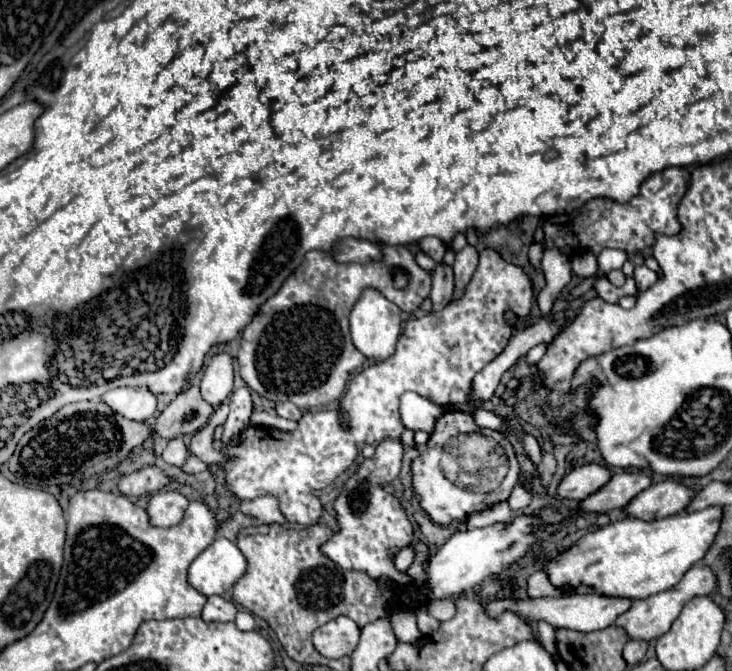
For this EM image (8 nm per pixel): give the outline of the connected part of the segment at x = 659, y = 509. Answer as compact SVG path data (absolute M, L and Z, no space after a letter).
M663 480L635 496L629 502L629 508L625 508L625 512L641 520L657 520L679 514L691 504L693 496L695 492L685 484L677 480Z

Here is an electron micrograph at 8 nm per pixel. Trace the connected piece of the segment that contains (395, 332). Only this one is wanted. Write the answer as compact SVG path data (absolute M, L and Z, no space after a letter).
M367 288L351 312L351 340L355 348L365 358L383 362L395 352L399 334L401 334L401 310L393 302L385 300L385 296L381 296L377 290Z

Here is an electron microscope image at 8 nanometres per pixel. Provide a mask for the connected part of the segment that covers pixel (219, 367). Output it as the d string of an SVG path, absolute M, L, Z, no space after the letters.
M217 354L211 360L207 370L203 372L199 390L203 400L213 408L219 408L229 398L229 394L233 392L233 364L227 354Z

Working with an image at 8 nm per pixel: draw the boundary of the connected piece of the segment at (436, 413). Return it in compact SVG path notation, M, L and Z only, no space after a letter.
M405 392L401 396L401 418L405 428L411 430L425 430L427 434L433 432L435 422L445 414L447 408L441 408L437 404L429 404L423 396L417 396L415 392Z

